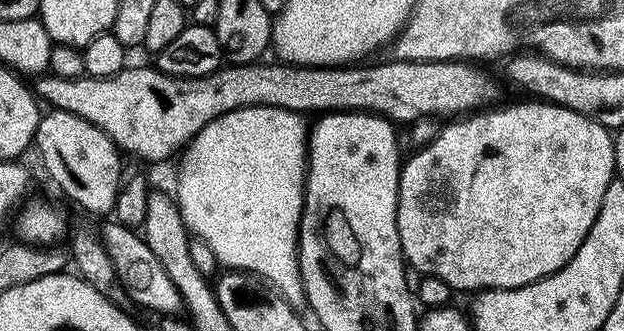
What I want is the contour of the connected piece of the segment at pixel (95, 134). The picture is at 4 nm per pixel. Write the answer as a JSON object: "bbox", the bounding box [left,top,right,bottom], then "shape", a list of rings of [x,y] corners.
{"bbox":[34,109,121,215],"shape":[[[48,109],[39,119],[34,145],[39,146],[47,174],[80,206],[91,214],[110,215],[115,209],[121,151],[101,128],[73,112]]]}

